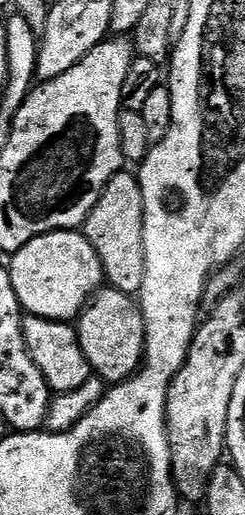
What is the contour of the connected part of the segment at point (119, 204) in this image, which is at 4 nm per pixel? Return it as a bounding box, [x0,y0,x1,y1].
[81,171,145,297]

